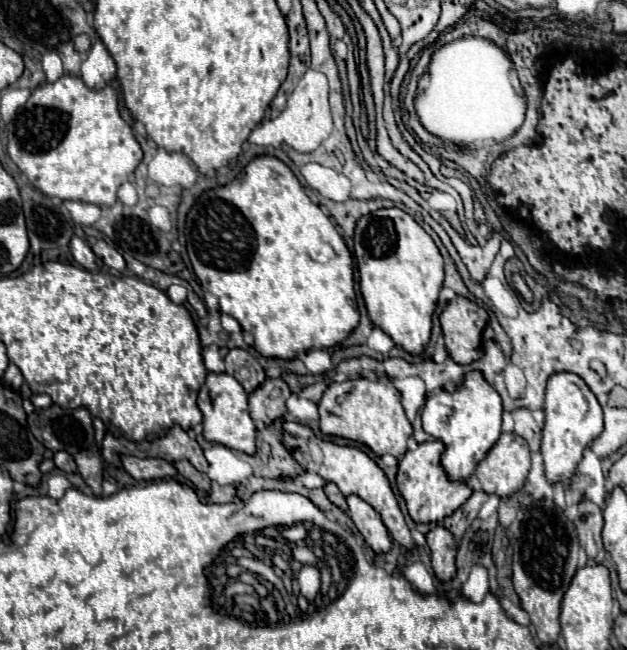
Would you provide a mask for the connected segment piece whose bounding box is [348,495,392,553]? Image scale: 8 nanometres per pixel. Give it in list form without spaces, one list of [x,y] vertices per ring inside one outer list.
[[[358,495],[348,497],[348,513],[358,527],[358,531],[364,535],[366,543],[376,551],[376,553],[386,553],[392,547],[392,537],[380,517],[380,513],[368,505],[364,499]]]

